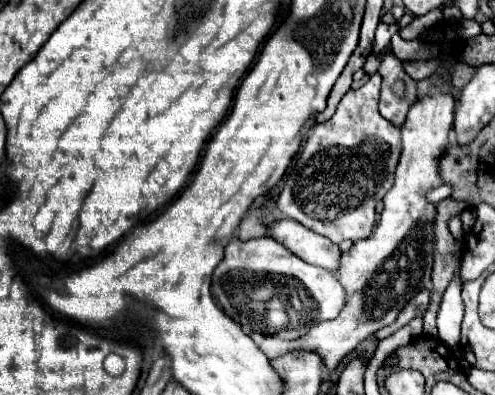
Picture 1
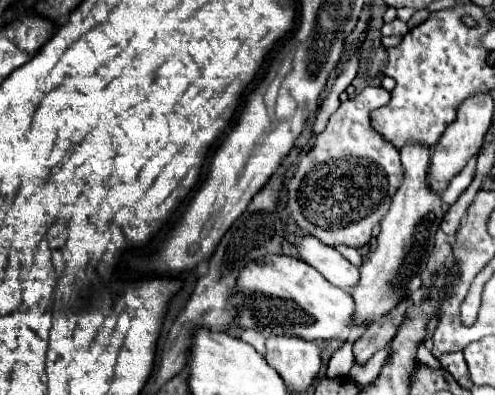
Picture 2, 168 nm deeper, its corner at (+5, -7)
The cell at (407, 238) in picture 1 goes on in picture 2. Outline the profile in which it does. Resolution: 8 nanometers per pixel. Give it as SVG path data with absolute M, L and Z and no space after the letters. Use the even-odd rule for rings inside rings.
M410 143L400 149L404 177L398 191L392 197L392 205L380 223L380 235L374 247L370 247L364 263L360 265L360 281L350 287L350 295L356 303L350 327L374 323L390 313L400 301L410 295L410 279L420 275L434 249L434 235L444 217L442 199L428 187L428 167L432 147Z

